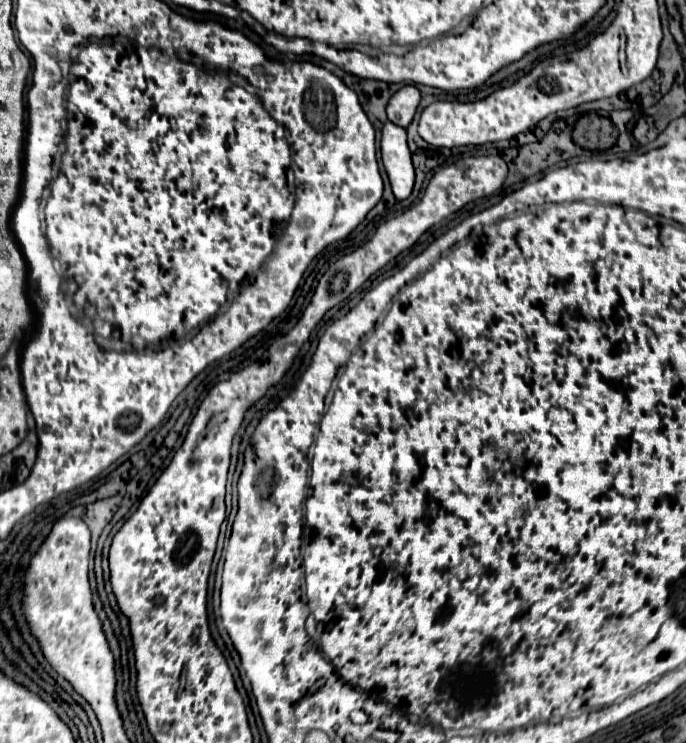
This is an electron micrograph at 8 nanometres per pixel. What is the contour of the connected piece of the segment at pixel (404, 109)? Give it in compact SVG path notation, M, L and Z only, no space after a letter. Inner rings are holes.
M402 86L388 102L388 120L402 126L402 128L408 128L408 124L412 122L414 114L416 114L416 108L420 104L420 92L416 86Z

